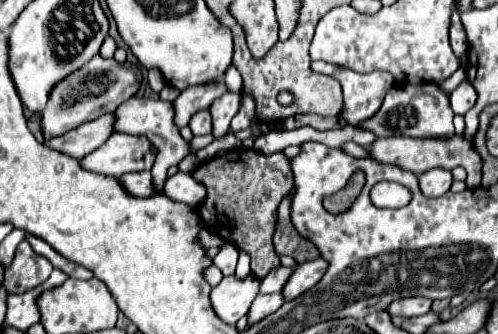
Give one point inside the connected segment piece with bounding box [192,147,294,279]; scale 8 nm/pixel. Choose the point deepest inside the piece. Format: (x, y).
(247, 187)

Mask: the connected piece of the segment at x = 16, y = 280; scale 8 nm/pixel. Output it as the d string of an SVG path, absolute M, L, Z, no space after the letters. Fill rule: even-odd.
M22 241L18 245L12 265L8 265L4 271L2 285L6 287L8 293L24 293L44 283L50 277L52 269L54 267L48 259L38 255L28 241Z

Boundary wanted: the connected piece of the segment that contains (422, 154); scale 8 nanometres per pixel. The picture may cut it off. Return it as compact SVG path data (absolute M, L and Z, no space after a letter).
M454 135L448 139L416 139L416 137L386 137L386 139L378 139L372 147L370 147L372 159L380 161L380 163L390 163L390 165L398 165L406 171L412 171L416 175L422 175L434 167L444 167L444 169L454 169L454 167L464 167L467 172L466 185L468 188L480 187L482 181L482 159L476 153L476 149L472 147L472 141Z

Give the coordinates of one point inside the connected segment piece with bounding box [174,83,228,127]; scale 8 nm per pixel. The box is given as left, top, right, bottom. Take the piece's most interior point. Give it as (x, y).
(193, 99)

